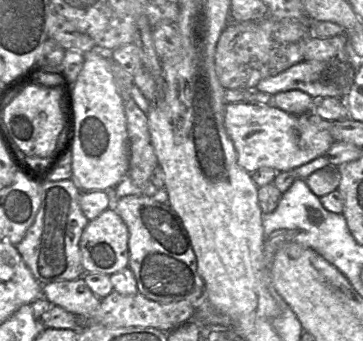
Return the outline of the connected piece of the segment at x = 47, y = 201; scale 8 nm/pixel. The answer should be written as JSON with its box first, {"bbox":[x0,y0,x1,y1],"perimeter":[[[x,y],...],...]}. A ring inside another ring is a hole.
{"bbox":[16,179,89,285],"perimeter":[[[72,179],[56,182],[46,181],[41,184],[41,204],[36,218],[27,230],[22,241],[16,245],[24,263],[41,285],[83,278],[82,276],[85,274],[81,263],[79,243],[89,220],[85,217],[80,208],[79,198],[81,193],[81,190]]]}

